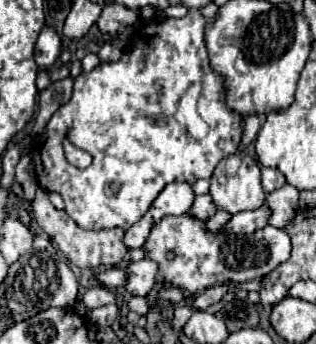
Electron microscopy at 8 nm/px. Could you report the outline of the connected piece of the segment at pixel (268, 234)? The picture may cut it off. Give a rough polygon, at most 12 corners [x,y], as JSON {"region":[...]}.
{"region":[[165,217],[145,243],[185,297],[263,279],[291,253],[277,227],[207,233]]}

